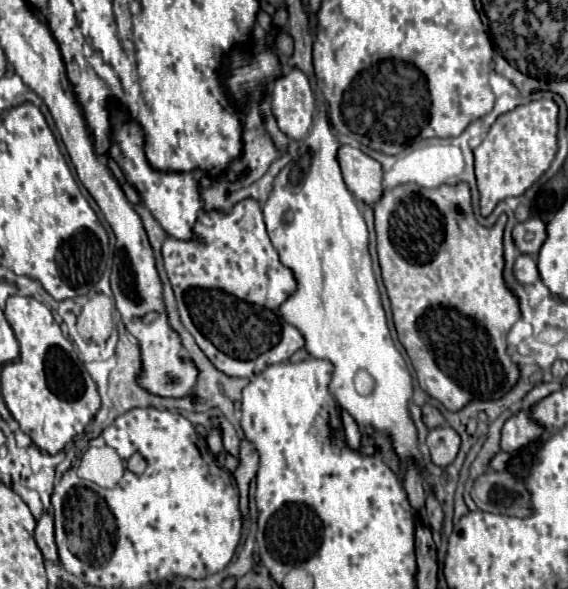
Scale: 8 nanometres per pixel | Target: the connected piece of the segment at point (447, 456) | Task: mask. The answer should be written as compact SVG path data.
M451 427L431 429L429 437L427 437L427 447L429 447L431 461L439 467L447 467L457 457L459 443L461 443L461 439Z

